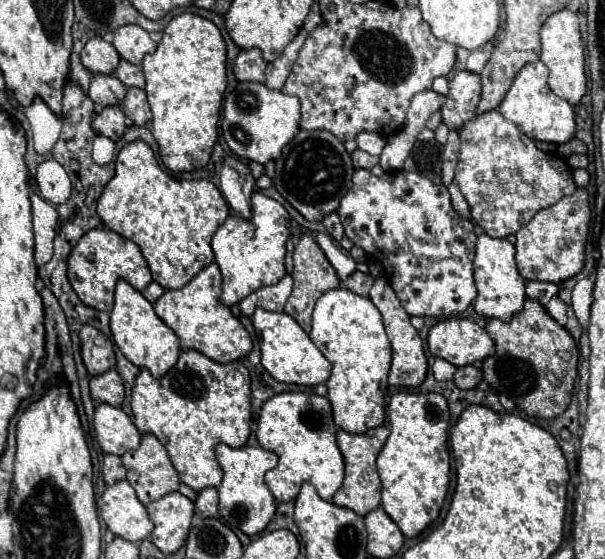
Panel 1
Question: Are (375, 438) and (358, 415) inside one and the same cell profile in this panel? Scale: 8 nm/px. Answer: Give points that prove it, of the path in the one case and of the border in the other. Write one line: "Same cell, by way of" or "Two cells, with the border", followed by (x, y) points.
Two cells, with the border (339, 429), (348, 431), (348, 433), (360, 434), (367, 433), (370, 429), (375, 429), (376, 427), (380, 427), (380, 425), (384, 424)

